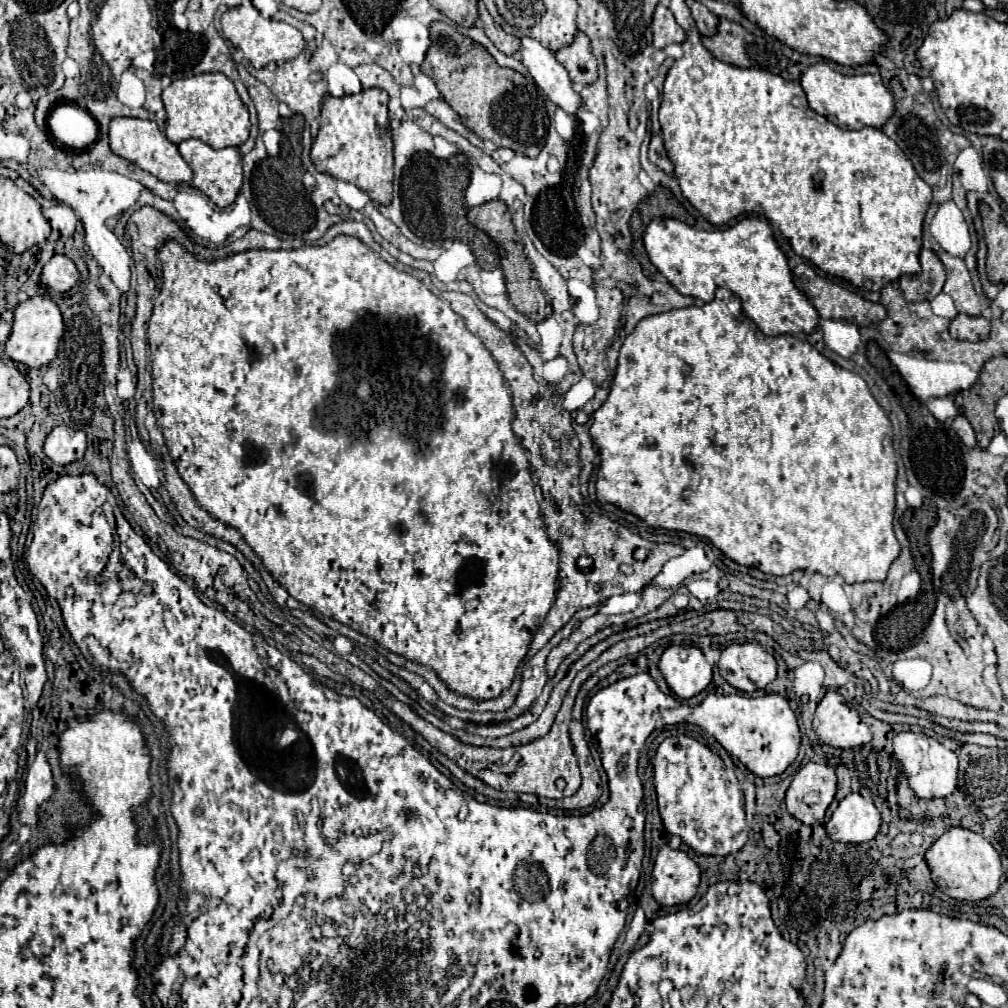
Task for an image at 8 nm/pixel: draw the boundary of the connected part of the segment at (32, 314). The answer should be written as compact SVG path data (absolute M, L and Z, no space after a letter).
M48 296L28 298L26 302L20 302L14 308L14 326L12 326L12 334L6 342L6 356L10 360L26 364L30 368L46 366L56 358L62 332L64 332L64 322L62 322L58 304L52 302Z

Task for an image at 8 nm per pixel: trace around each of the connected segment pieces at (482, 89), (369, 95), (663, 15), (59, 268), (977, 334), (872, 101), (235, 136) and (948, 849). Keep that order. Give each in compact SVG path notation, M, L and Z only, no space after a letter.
M434 22L430 34L432 44L420 70L436 82L442 98L462 122L482 140L494 142L496 148L512 148L530 158L538 156L546 146L550 118L536 84L526 80L520 72L498 66L482 46L474 44L470 48L472 40L454 32L450 24Z
M368 88L360 94L328 98L324 102L320 130L310 150L310 158L316 170L352 182L374 202L388 206L392 202L392 150L394 142L388 120L388 94L382 88Z
M662 4L656 6L652 30L654 30L654 46L656 48L664 48L664 46L668 46L672 42L682 44L686 40L684 28L676 22L674 14L670 12L670 8L666 8Z
M54 254L42 270L42 282L52 290L68 292L78 282L78 270L70 258Z
M958 314L958 316L950 322L950 334L952 334L952 338L958 338L958 340L980 342L980 340L988 338L990 326L992 326L990 320L986 320L986 318L982 318L982 316Z
M820 62L802 74L800 84L806 92L810 108L844 130L862 130L866 126L882 128L894 110L894 94L886 88L880 74L846 76L832 70L826 62Z
M206 72L174 80L168 88L164 88L162 102L168 116L166 138L174 144L180 144L188 138L198 138L212 148L226 148L240 146L248 140L248 108L242 104L232 80L220 72Z
M950 828L946 830L926 852L926 862L932 872L934 884L956 900L984 900L996 894L1002 876L1000 854L994 846L982 838L980 834L966 828Z

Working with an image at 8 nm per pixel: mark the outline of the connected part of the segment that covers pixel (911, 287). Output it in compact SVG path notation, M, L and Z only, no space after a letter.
M932 250L920 252L920 274L904 274L900 276L900 290L908 298L908 302L920 302L920 300L932 300L942 292L946 274L944 266L938 260L938 256Z

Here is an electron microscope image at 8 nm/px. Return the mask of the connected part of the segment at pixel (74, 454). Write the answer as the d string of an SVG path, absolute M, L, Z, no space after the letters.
M56 426L44 444L44 454L60 466L84 458L86 452L86 434L70 426Z

